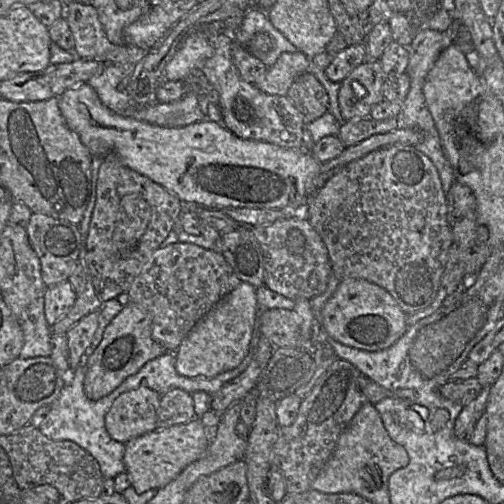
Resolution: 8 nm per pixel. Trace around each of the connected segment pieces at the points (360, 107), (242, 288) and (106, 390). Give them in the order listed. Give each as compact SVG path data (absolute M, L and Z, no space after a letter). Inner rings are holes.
M379 60L365 61L350 72L340 83L338 92L338 104L343 119L347 121L370 116L372 108L383 101L382 87L385 81L386 77Z
M241 281L197 322L175 352L175 368L180 375L189 378L213 377L242 362L249 350L255 320L261 312L256 289Z
M124 303L122 310L105 328L100 344L84 358L84 392L87 398L96 401L110 394L127 377L137 373L146 362L167 352L152 338L151 331L151 314L138 304Z

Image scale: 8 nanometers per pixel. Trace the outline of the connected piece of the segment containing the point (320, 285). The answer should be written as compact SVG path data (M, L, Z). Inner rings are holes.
M293 214L251 229L264 257L264 285L292 300L297 298L310 300L326 290L333 273L328 249L319 233L303 214ZM312 274L317 275L317 285L311 286Z

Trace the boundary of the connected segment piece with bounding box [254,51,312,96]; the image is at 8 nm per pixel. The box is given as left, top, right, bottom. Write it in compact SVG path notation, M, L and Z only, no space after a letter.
M301 51L283 52L273 66L269 67L264 77L254 85L266 94L285 96L293 81L304 72L309 71L312 58L307 57Z

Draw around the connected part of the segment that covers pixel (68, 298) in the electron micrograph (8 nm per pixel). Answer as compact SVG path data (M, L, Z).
M68 280L46 289L44 312L50 327L57 323L73 307L76 298L76 292Z

